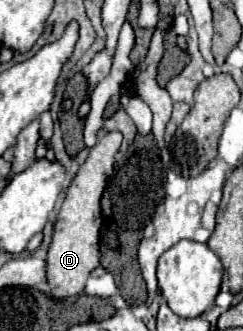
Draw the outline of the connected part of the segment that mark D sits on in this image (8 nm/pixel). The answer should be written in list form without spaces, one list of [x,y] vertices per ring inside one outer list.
[[[110,132],[102,136],[90,150],[88,160],[78,168],[70,186],[66,188],[64,200],[56,212],[54,232],[46,256],[46,278],[52,298],[66,300],[82,294],[88,274],[100,266],[100,250],[98,250],[98,236],[102,226],[100,198],[106,186],[106,178],[114,168],[114,154],[118,152],[120,142],[122,142],[120,132]]]

